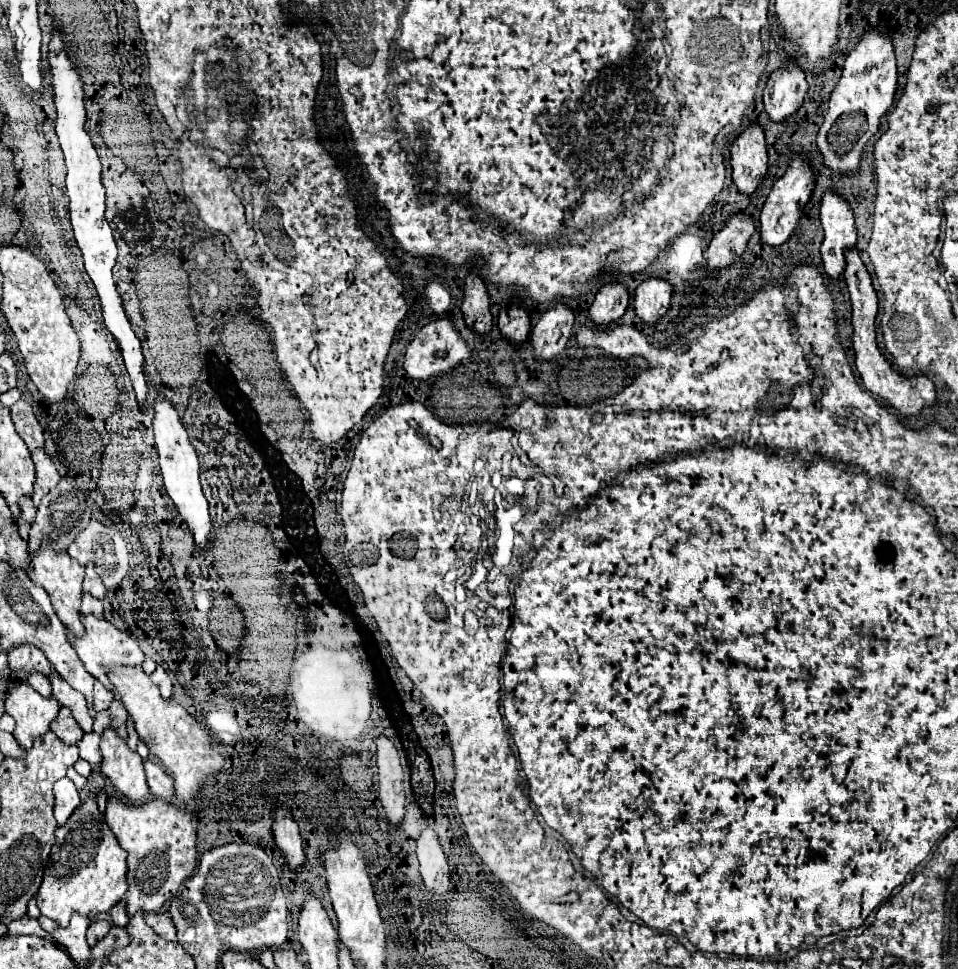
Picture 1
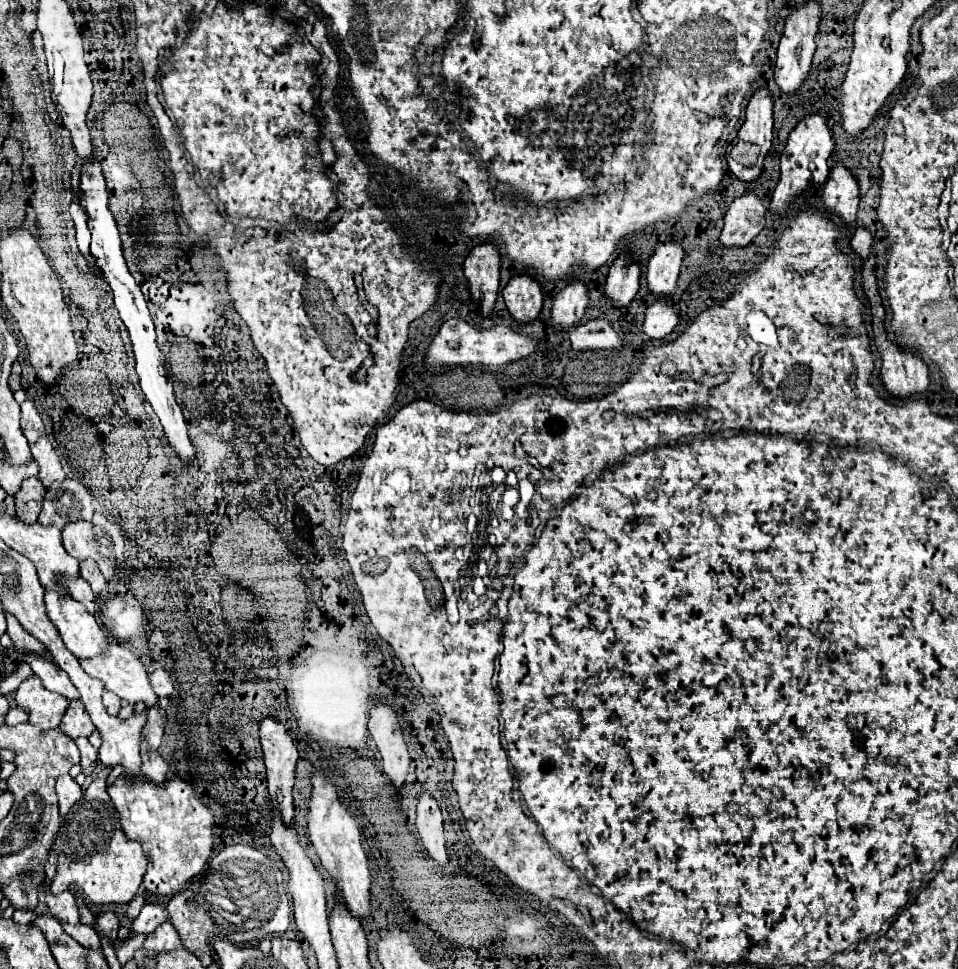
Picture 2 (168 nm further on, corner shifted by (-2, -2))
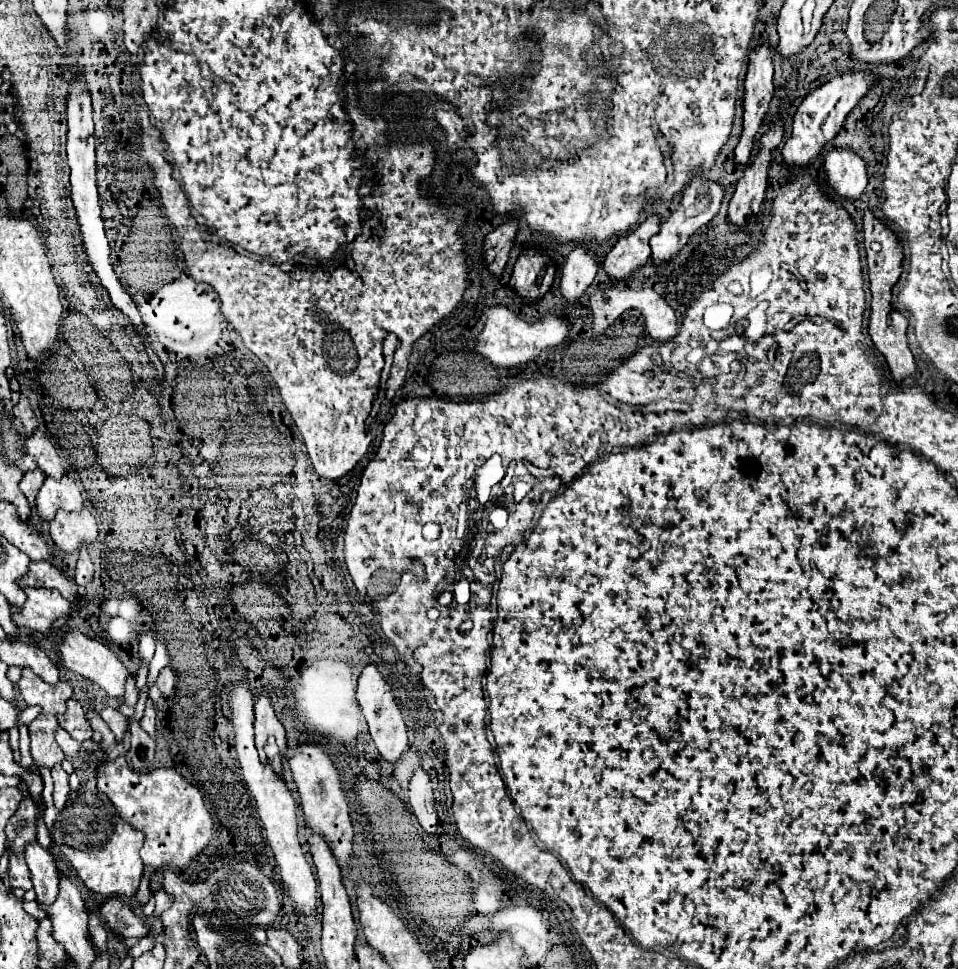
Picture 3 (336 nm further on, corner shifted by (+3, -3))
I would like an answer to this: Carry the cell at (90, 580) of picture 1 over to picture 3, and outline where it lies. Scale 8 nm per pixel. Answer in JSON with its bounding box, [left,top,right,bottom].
[75,549,93,585]

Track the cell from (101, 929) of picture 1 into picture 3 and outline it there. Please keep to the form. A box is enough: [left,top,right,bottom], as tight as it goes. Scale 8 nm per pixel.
[101,897,151,937]

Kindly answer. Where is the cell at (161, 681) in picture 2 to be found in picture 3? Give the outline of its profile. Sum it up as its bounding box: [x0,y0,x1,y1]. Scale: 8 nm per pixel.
[157,666,176,697]

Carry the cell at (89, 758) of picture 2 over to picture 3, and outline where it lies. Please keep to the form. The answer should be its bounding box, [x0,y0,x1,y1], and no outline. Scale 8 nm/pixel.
[55,727,79,759]

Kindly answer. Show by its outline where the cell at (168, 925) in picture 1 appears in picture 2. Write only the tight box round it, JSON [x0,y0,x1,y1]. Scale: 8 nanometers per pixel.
[144,920,180,952]

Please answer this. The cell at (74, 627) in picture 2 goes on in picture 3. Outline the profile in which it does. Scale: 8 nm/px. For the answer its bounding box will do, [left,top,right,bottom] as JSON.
[11,587,71,631]

